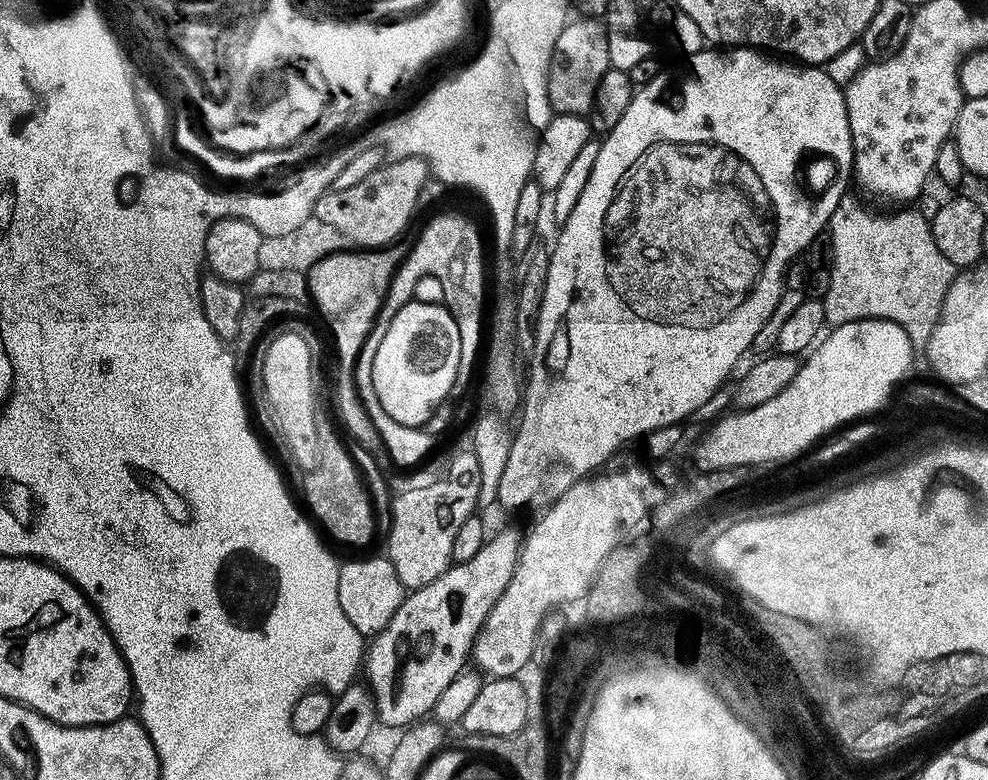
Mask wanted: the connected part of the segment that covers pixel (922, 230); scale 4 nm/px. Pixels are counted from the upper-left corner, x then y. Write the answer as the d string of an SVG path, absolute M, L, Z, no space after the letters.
M845 194L840 199L834 214L828 220L826 229L830 237L830 265L832 277L828 293L824 295L826 321L832 328L842 326L855 320L889 320L902 330L906 330L909 341L913 345L926 346L934 334L934 328L940 317L946 294L954 279L952 264L938 250L938 242L934 242L932 225L919 210L892 210L883 216L880 212L871 212L852 194Z

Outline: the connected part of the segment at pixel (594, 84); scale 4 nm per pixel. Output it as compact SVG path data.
M573 19L555 33L550 44L552 57L546 78L546 94L557 116L587 117L592 111L594 94L598 90L598 82L602 82L602 74L610 67L610 50L608 49L608 29L599 19Z

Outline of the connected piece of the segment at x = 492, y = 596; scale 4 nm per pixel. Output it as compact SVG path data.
M504 528L497 536L489 535L482 550L470 562L453 563L434 582L411 589L394 618L386 622L377 636L371 637L362 661L362 676L372 693L376 718L381 725L400 730L423 721L442 690L454 682L458 673L465 671L480 628L494 602L502 598L502 590L510 584L521 543L522 532L516 528Z

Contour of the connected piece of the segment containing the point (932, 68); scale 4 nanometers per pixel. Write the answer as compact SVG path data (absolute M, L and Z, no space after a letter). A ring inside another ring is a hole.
M896 54L887 58L877 59L875 62L865 63L864 69L859 72L844 88L844 101L846 102L846 114L850 122L850 134L852 135L852 166L854 169L855 183L860 183L872 196L877 196L880 200L893 200L893 205L904 206L907 200L915 201L921 195L924 183L928 180L928 175L933 175L938 158L938 150L942 145L949 143L953 135L956 119L960 113L960 108L964 105L965 94L960 88L960 65L956 60L899 60Z

